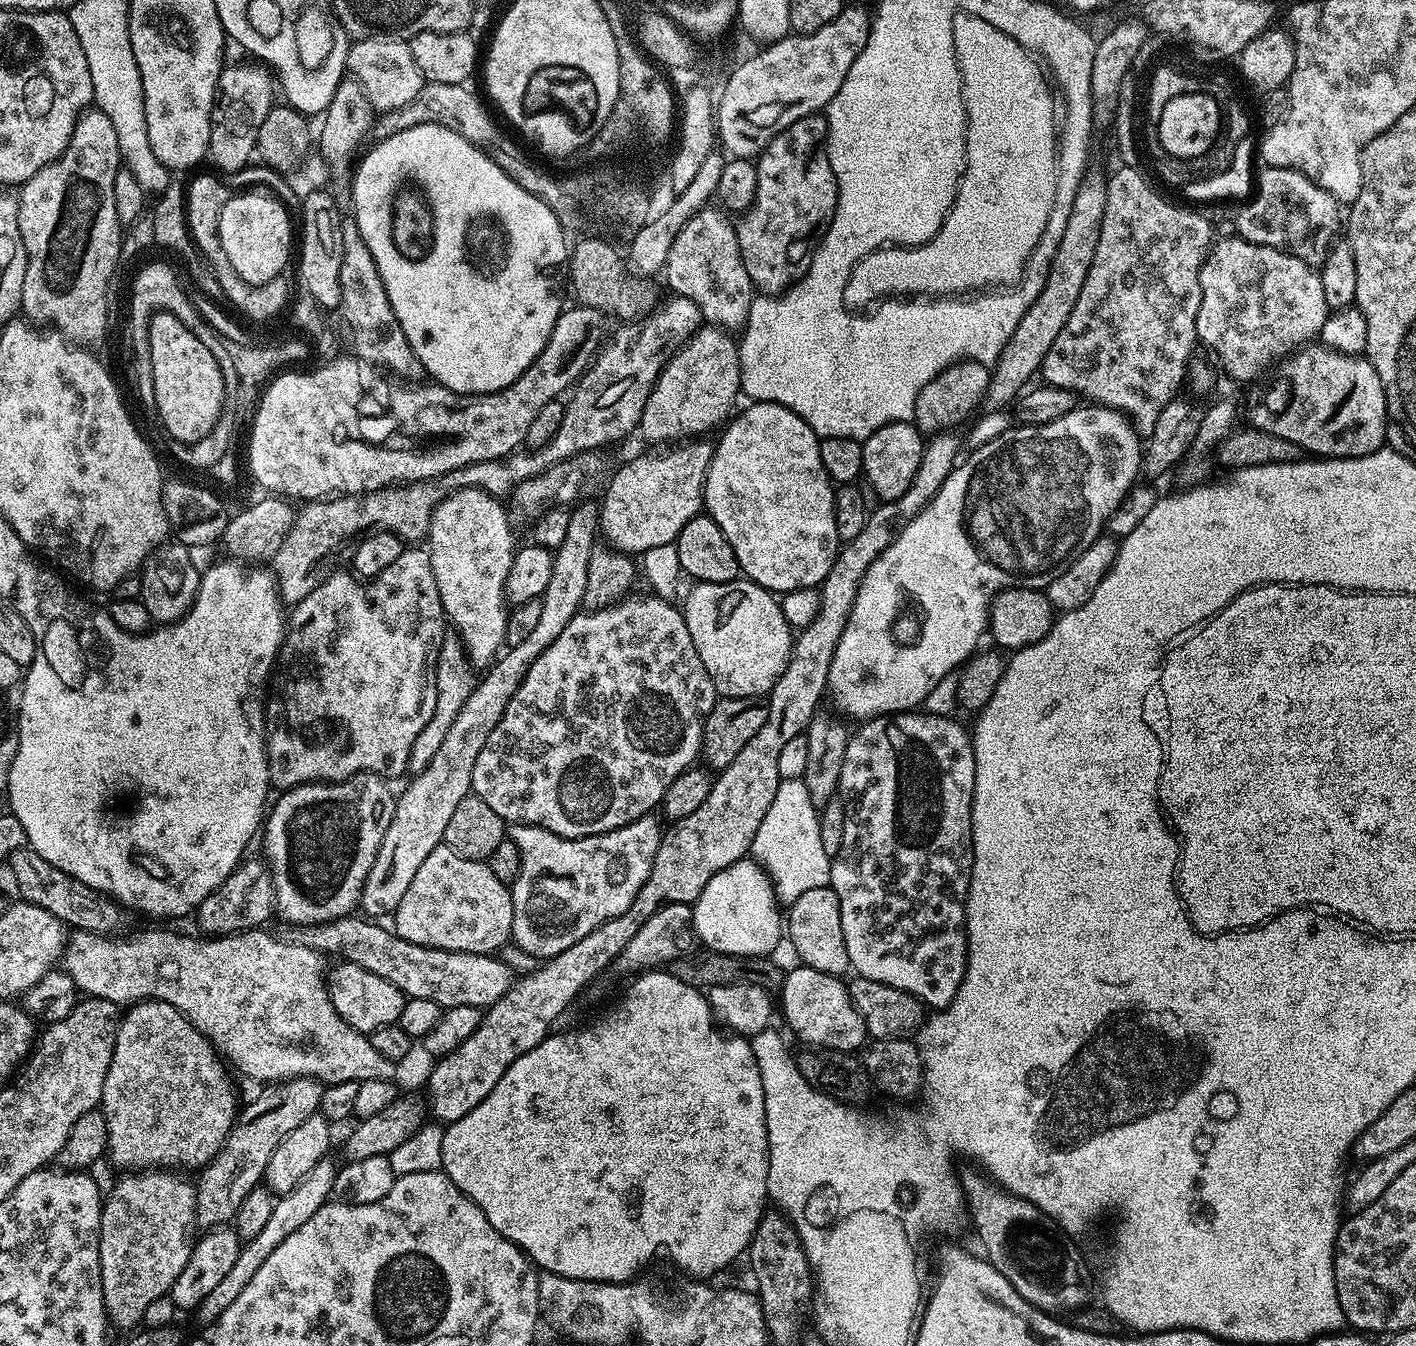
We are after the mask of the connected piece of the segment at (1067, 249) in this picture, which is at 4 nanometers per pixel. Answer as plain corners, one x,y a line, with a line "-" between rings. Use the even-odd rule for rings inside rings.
1100,183
1093,188
1088,187
1081,187
1080,193
1074,198
1074,210
1066,222
1062,242
1058,242
1058,250
1054,250
1054,262
1050,262
1050,274
1046,278
1046,286
1042,286
1042,294
1038,294
1038,298
1034,298
1034,306
1022,314
1022,322
1018,322
1014,334
1010,334
1010,342
1002,346
1002,354
991,365
988,389
982,401
984,412
1005,411
1033,383
1032,375
1035,372
1037,375
1043,369
1046,354
1050,346
1054,346
1054,338
1062,334
1066,318
1070,318
1074,305
1078,303
1078,294
1082,294
1086,274
1090,274
1090,262
1094,262
1094,250
1098,250
1102,214
1106,214
1105,185

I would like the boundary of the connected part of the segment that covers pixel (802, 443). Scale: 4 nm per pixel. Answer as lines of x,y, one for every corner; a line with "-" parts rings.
752,402
747,405
741,416
733,415
727,421
724,433
720,436
720,441
715,441
712,449
712,461
706,474
704,483
704,508
722,530
722,534
729,540
733,547
734,554
740,564
740,571
755,584
762,585
773,594
785,594
794,591
796,588
813,588
823,584
826,574
830,574
830,566
834,566
836,555
840,553
842,542
838,538
838,526
834,526
834,502
836,493
832,480
826,474
826,466
822,466
822,454
820,453
821,437
817,436
814,430
798,414
791,412
786,406
781,404
771,404
770,402

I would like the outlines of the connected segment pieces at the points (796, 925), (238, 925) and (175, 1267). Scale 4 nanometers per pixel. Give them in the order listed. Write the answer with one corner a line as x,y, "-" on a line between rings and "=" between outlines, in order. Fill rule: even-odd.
831,886
807,890
787,912
786,935
793,940
801,965
822,974
843,977
850,965
846,954
846,938
842,938
842,910
838,894
834,894
=
245,859
236,869
202,902
198,909
201,933
209,937
231,936
238,932
259,929
276,912
276,891
272,881
272,870
263,859
=
132,1170
113,1186
107,1189
100,1209
100,1281
102,1290
99,1295
108,1312
109,1321
120,1328
135,1329
146,1314
146,1306
154,1298
162,1298
171,1293
182,1266
192,1253
194,1235
192,1224
196,1218
196,1189
193,1181
175,1176
172,1170

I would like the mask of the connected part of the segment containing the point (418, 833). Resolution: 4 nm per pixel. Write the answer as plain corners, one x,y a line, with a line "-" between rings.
595,503
584,504
573,507
570,512
570,527
566,529
566,535
562,546
558,546
552,552
552,570
550,572
550,583
547,584
546,590
540,595
539,602
542,608
541,617
535,625
535,629
531,631
527,639
517,648
508,648
487,669
485,678
481,684
477,683
472,689
470,698
466,698
466,706
462,706
462,710
458,710
458,718
454,718
454,726
450,726
446,738
442,742
442,747
434,754
433,761
430,766
426,766
424,772
417,773
413,778
412,785
396,796
396,808
394,818
391,819
390,826
387,827
386,834
383,835
382,845
379,846
378,854
375,856
374,864
371,866
370,874
363,884
363,890
359,899
359,905
367,917
382,918
384,914
391,915
395,913
398,902
402,900
406,889
413,882
417,870
425,862
426,857
431,850
443,843
444,834
448,821
452,813
462,802
462,798
466,798
472,792
472,775
474,774
474,762
478,762
478,754
482,754
482,746
486,746
486,738
490,736
490,730
497,725
501,717
504,716
504,710
514,690
518,688
526,670
530,668
532,663
540,657
542,650
546,650
546,646
550,646
550,642
554,642
554,638
558,638
558,634
562,634
562,630
566,630
566,626
570,626
570,622
584,608
584,599
586,598
586,573
590,567
590,554
594,554
594,550
598,546
598,533
600,532
600,510

